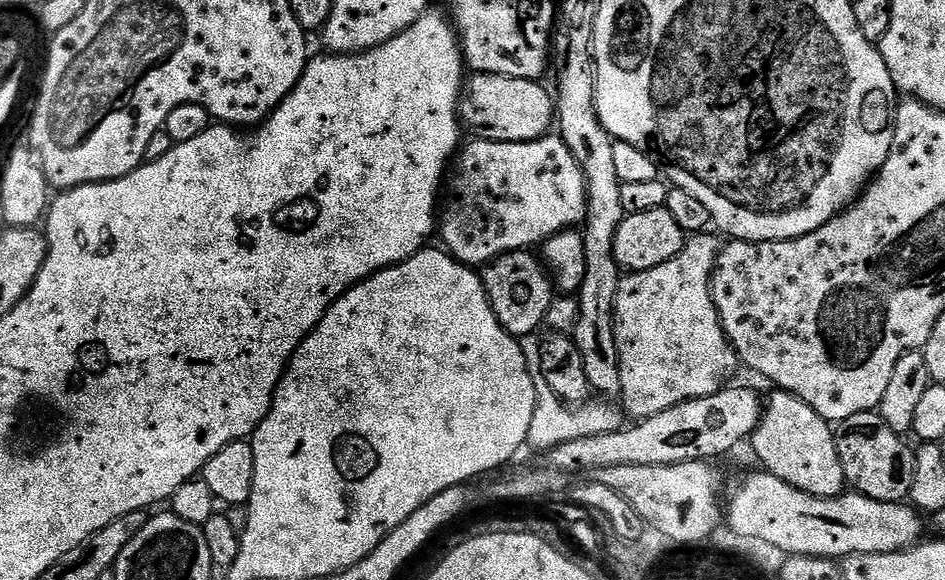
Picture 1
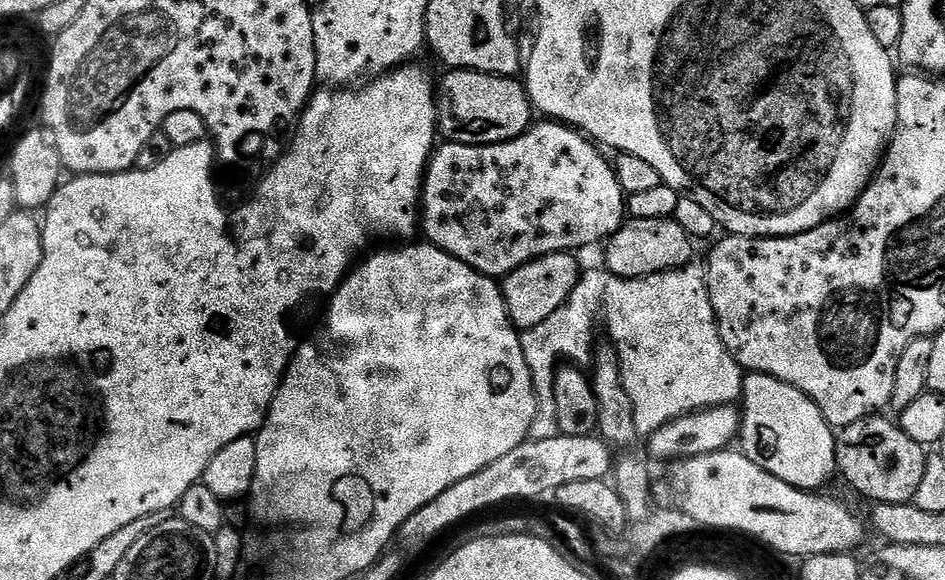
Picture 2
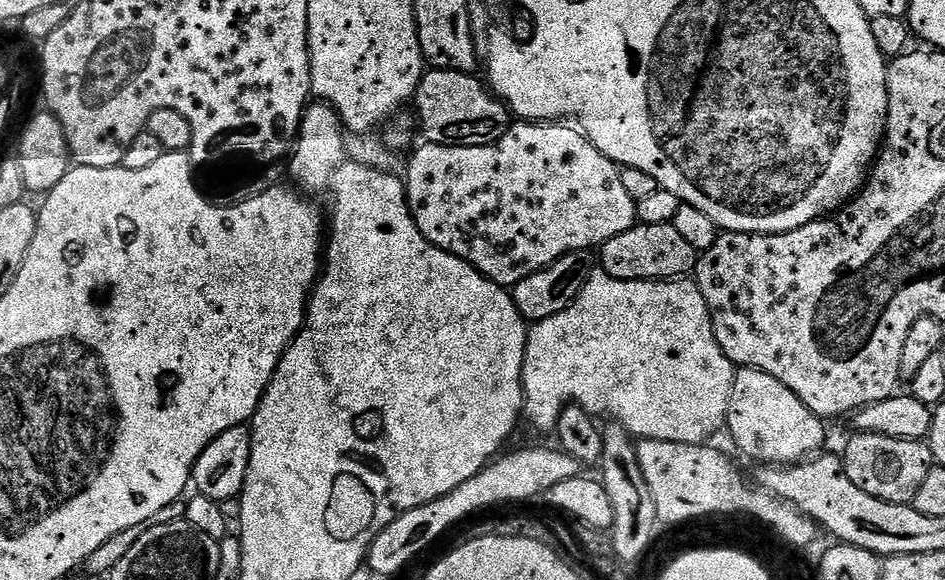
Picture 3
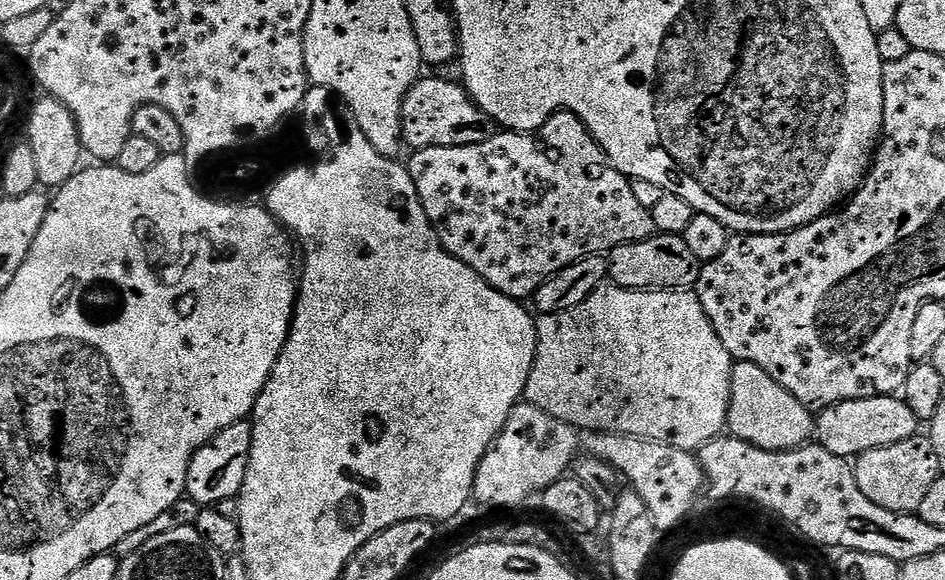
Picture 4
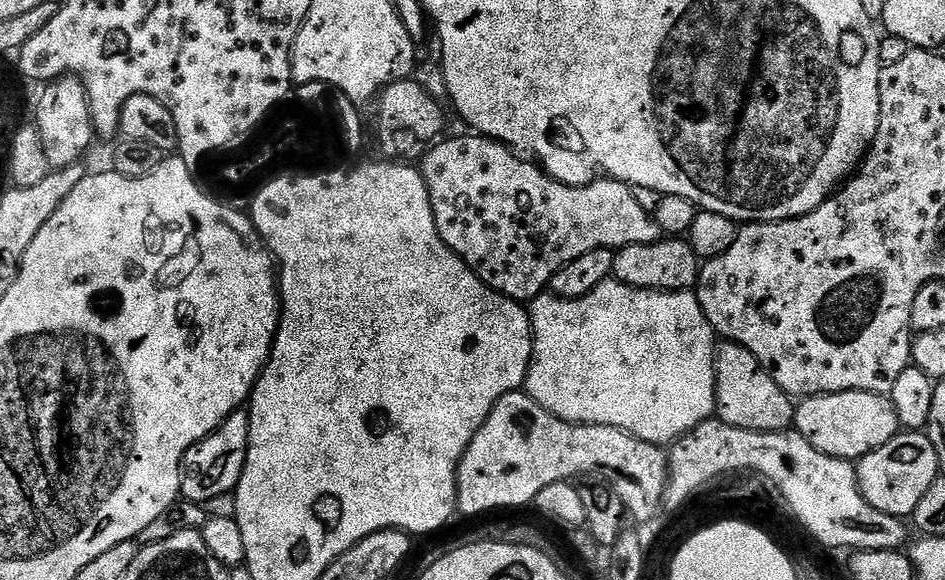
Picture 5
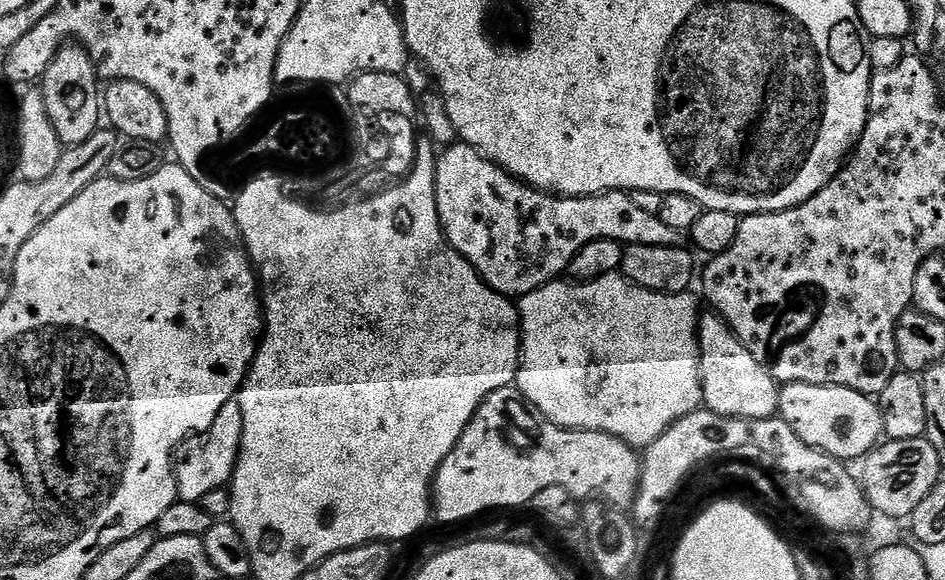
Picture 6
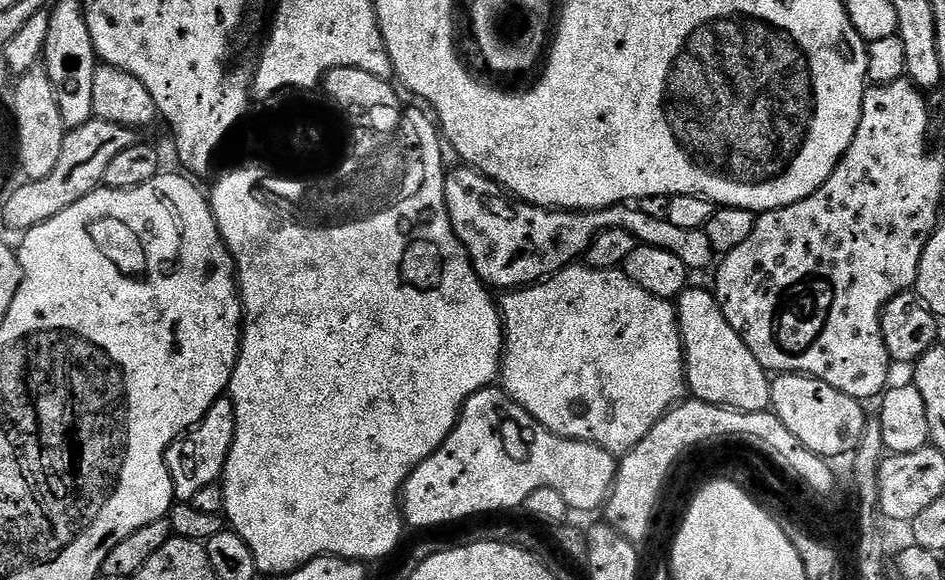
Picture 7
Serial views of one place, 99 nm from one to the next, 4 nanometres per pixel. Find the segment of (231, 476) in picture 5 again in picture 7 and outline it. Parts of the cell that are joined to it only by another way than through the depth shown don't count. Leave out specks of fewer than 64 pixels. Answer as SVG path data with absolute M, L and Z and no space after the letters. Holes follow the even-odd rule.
M225 394L217 398L210 410L206 410L195 428L171 444L166 459L172 479L172 494L177 501L191 502L198 490L206 490L206 486L217 483L223 477L235 433L234 402L231 396Z

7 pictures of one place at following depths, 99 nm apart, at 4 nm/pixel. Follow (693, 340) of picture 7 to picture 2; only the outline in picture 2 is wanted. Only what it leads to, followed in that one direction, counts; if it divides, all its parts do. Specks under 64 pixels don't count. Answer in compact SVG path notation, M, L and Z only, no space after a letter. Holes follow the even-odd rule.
M760 372L745 375L744 391L742 393L742 415L740 417L739 447L746 458L754 462L754 466L762 466L774 478L782 478L803 492L816 492L828 479L837 475L836 466L836 432L831 424L826 422L822 410L802 390L790 386L773 376L764 376Z

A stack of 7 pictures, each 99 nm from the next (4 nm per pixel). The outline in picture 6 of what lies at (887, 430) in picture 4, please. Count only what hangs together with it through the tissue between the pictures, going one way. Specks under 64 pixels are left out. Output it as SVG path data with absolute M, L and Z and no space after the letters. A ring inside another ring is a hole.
M785 384L780 390L778 416L787 422L794 434L798 434L798 438L802 438L802 442L806 442L806 446L814 446L835 460L845 462L867 457L884 436L879 403L873 397L846 386Z

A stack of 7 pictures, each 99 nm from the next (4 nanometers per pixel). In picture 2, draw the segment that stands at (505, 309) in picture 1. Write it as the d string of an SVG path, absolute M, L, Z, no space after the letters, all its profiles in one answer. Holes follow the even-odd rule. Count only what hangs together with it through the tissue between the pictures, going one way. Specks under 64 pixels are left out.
M571 252L546 254L518 266L509 276L503 277L502 291L506 310L517 330L533 328L546 322L546 318L550 318L550 314L554 314L554 310L558 310L566 302L566 298L570 298L582 275L582 267L580 268L576 258Z

